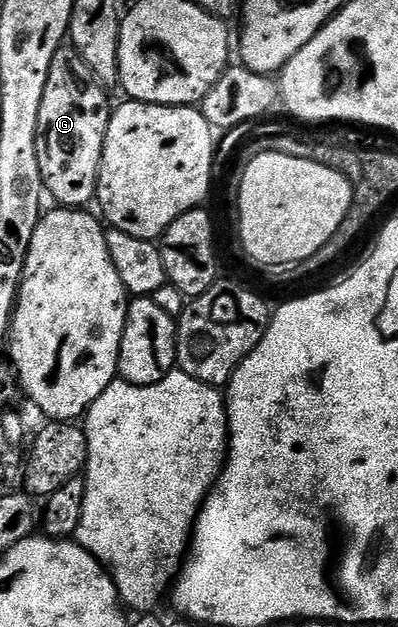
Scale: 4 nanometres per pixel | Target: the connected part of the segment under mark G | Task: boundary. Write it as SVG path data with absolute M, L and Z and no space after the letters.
M72 47L56 51L52 67L48 71L48 83L44 87L44 99L40 99L40 117L36 123L36 159L45 192L55 197L57 204L72 209L82 209L95 200L98 191L98 172L104 151L104 135L112 112L112 104L106 98L107 90L88 71L84 59Z

